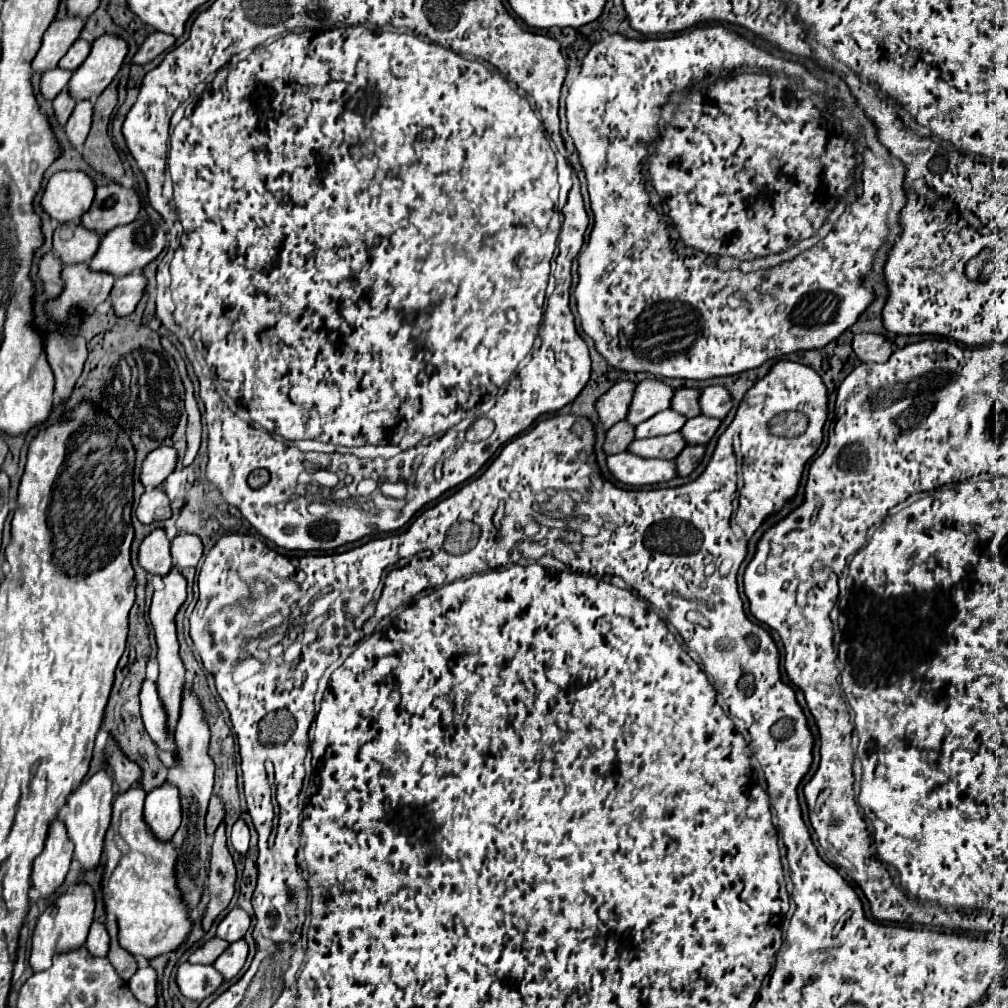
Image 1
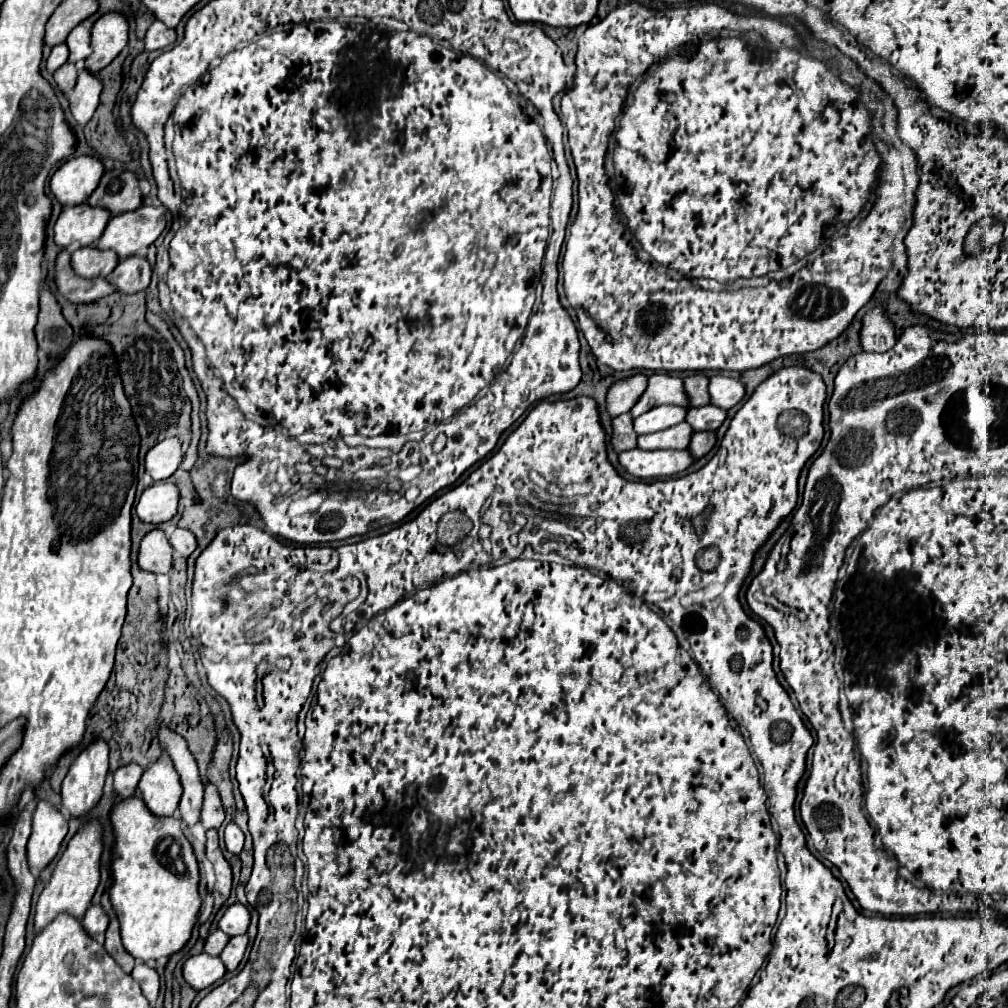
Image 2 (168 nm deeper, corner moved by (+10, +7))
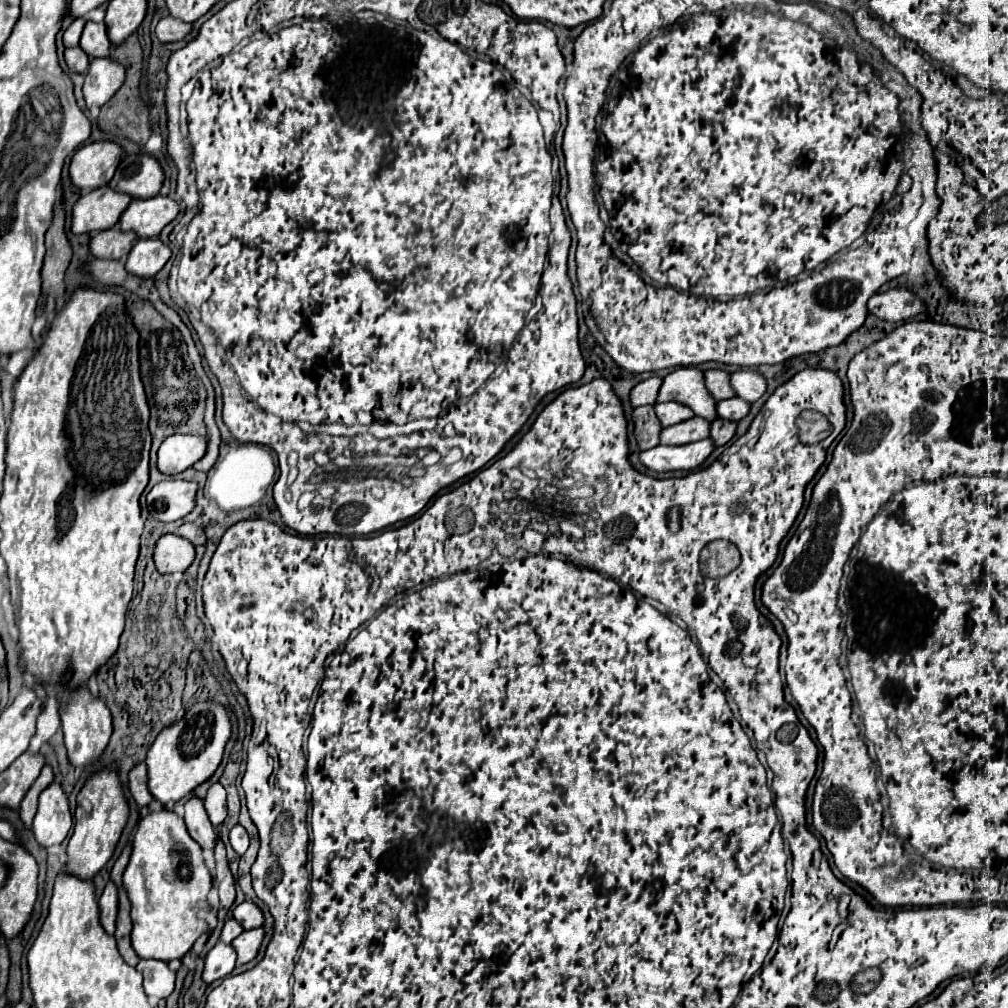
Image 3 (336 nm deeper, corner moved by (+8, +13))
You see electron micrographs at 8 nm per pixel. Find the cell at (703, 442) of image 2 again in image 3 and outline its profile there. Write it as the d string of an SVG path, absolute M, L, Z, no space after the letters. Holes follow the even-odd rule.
M714 419L712 421L712 433L710 433L710 439L716 443L716 445L726 445L736 433L736 423L734 421L728 421L728 419Z

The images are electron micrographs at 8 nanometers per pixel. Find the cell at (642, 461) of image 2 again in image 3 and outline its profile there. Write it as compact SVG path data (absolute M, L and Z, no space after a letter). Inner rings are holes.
M710 439L696 441L694 445L680 445L680 447L666 447L658 445L654 449L642 451L640 461L652 471L694 471L700 467L710 453L714 451L714 443Z

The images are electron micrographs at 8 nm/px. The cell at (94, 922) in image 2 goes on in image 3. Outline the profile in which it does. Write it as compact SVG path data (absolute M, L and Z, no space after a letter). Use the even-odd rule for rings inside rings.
M110 881L100 897L100 921L108 935L114 935L116 931L116 915L118 915L118 889Z

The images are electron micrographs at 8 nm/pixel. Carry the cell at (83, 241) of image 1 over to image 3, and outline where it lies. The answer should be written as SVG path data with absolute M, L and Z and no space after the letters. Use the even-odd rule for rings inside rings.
M106 187L92 189L84 193L74 205L72 213L72 233L92 233L112 229L124 209L130 205L132 197L128 193L120 193Z

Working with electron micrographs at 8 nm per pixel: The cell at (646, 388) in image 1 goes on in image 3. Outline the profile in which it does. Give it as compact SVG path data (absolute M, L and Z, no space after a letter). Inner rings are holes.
M680 367L666 375L658 395L658 401L678 401L688 405L698 417L704 417L706 421L714 421L718 417L716 399L706 389L704 373L696 367Z

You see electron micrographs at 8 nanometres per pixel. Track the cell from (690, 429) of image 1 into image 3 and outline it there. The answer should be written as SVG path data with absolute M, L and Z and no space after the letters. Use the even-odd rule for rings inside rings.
M732 397L732 399L724 399L724 401L718 401L716 405L716 411L722 419L730 419L730 421L740 421L748 415L750 411L750 403L740 399L740 397Z

